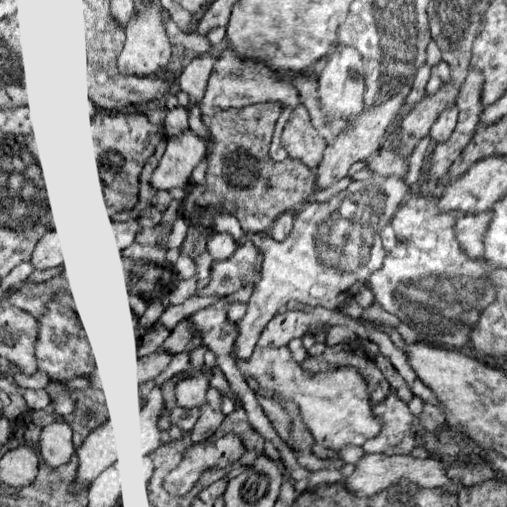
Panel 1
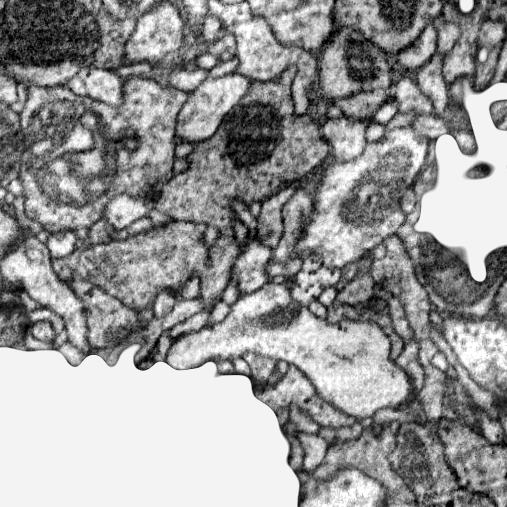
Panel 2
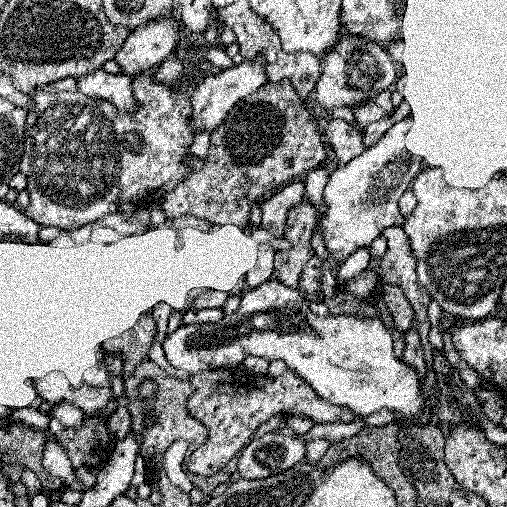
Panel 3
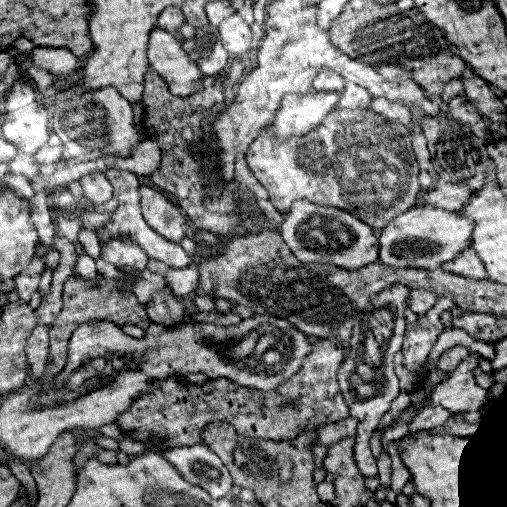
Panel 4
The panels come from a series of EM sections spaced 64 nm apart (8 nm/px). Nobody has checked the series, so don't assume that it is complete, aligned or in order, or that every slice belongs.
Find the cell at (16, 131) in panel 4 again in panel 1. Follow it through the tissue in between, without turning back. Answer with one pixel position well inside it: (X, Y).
(332, 247)

